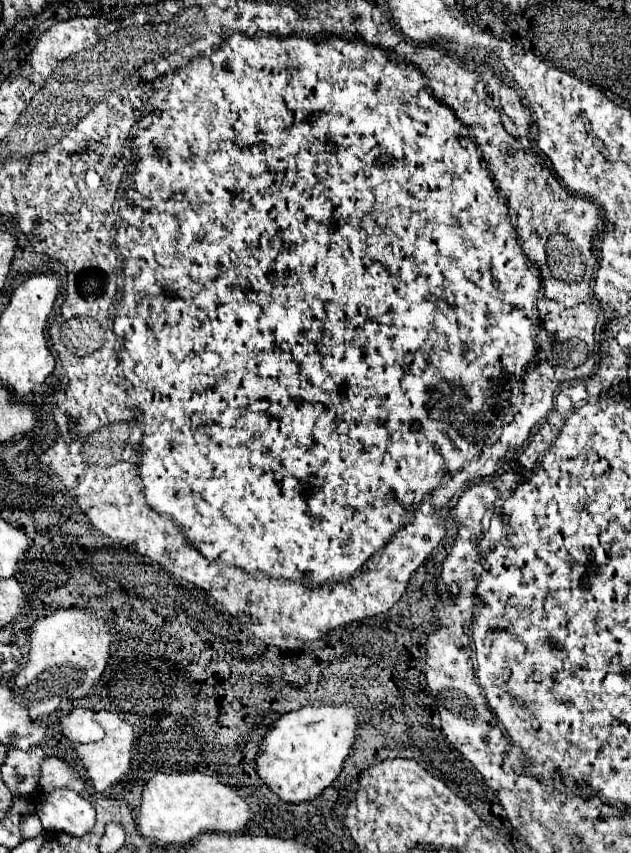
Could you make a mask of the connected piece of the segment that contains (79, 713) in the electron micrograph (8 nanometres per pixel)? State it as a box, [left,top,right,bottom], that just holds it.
[57,709,105,743]

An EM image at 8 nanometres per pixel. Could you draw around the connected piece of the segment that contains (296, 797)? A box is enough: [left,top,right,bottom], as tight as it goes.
[259,705,359,803]

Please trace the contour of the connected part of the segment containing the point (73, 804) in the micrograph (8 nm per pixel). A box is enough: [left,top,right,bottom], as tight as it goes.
[35,789,95,837]

